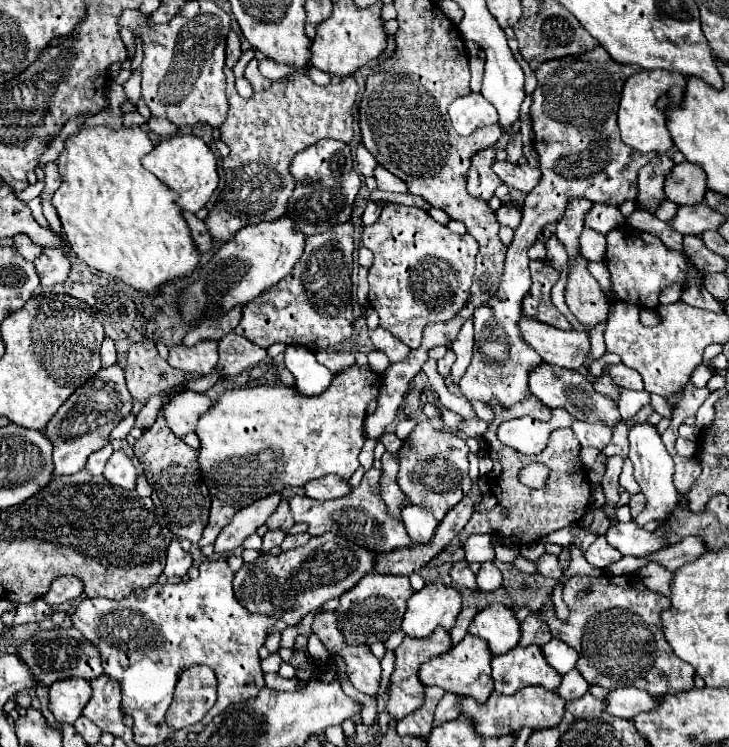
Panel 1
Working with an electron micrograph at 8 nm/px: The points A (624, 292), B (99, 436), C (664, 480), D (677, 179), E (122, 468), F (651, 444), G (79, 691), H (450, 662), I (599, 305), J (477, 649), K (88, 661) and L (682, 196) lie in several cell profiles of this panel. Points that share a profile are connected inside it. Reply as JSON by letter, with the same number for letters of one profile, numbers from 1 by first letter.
{"A":1,"B":2,"C":3,"D":4,"E":5,"F":3,"G":6,"H":7,"I":8,"J":7,"K":9,"L":4}

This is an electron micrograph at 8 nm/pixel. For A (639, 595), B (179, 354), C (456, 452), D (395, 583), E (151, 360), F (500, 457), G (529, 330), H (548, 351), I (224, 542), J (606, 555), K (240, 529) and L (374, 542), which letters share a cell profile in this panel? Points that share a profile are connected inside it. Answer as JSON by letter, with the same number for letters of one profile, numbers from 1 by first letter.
{"A":1,"B":2,"C":3,"D":4,"E":5,"F":6,"G":7,"H":7,"I":8,"J":9,"K":8,"L":10}

